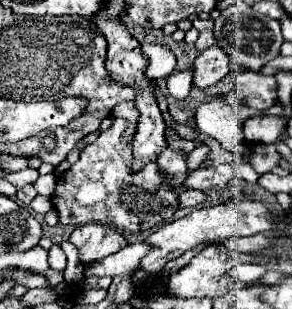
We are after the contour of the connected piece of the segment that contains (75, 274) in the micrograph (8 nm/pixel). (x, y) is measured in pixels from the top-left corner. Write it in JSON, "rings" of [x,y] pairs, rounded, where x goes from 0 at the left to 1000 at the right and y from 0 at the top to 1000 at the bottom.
{"rings":[[[212,783],[209,806],[229,832],[229,861],[219,874],[219,909],[257,919],[288,896],[288,858],[271,848],[267,809],[240,783]]]}

